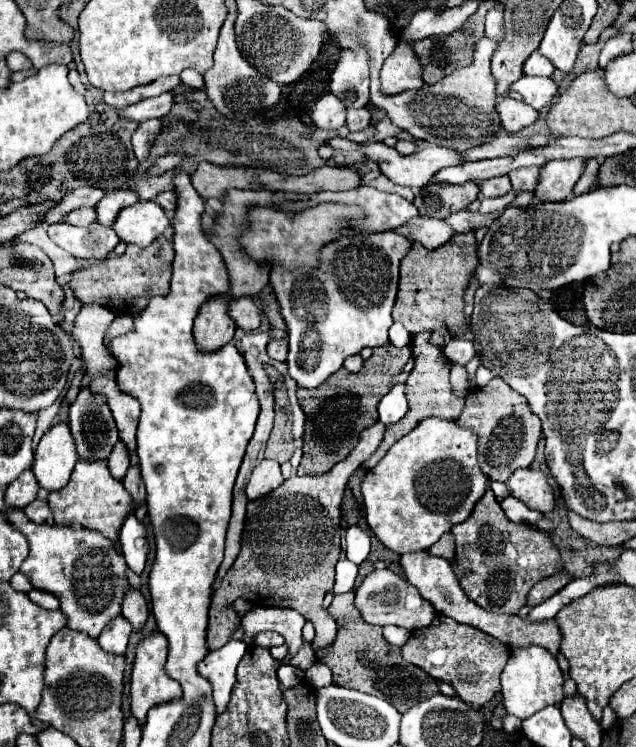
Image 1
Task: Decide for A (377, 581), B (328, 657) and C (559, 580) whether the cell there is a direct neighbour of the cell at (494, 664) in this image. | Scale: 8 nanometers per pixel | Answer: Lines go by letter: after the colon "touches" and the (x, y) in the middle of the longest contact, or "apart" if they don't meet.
A: touches (427, 625)
B: touches (417, 665)
C: apart

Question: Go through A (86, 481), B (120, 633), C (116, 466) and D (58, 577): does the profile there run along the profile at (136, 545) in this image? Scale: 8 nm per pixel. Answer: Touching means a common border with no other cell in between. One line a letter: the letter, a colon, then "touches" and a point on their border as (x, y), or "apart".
A: touches (120, 530)
B: apart
C: apart
D: touches (124, 559)

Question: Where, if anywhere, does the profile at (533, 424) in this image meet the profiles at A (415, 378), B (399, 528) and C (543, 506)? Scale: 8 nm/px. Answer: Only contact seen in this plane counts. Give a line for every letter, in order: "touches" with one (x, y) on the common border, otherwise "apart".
A: touches (461, 409)
B: touches (477, 448)
C: touches (515, 471)

